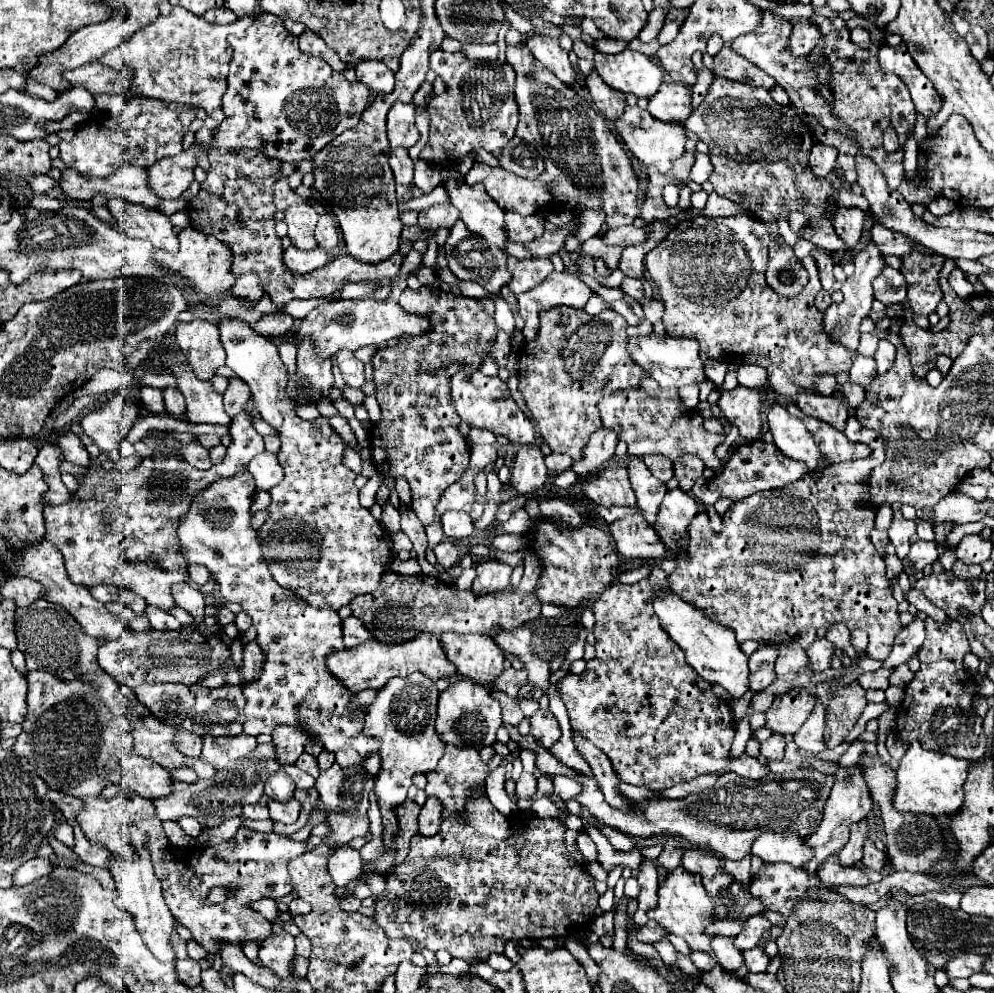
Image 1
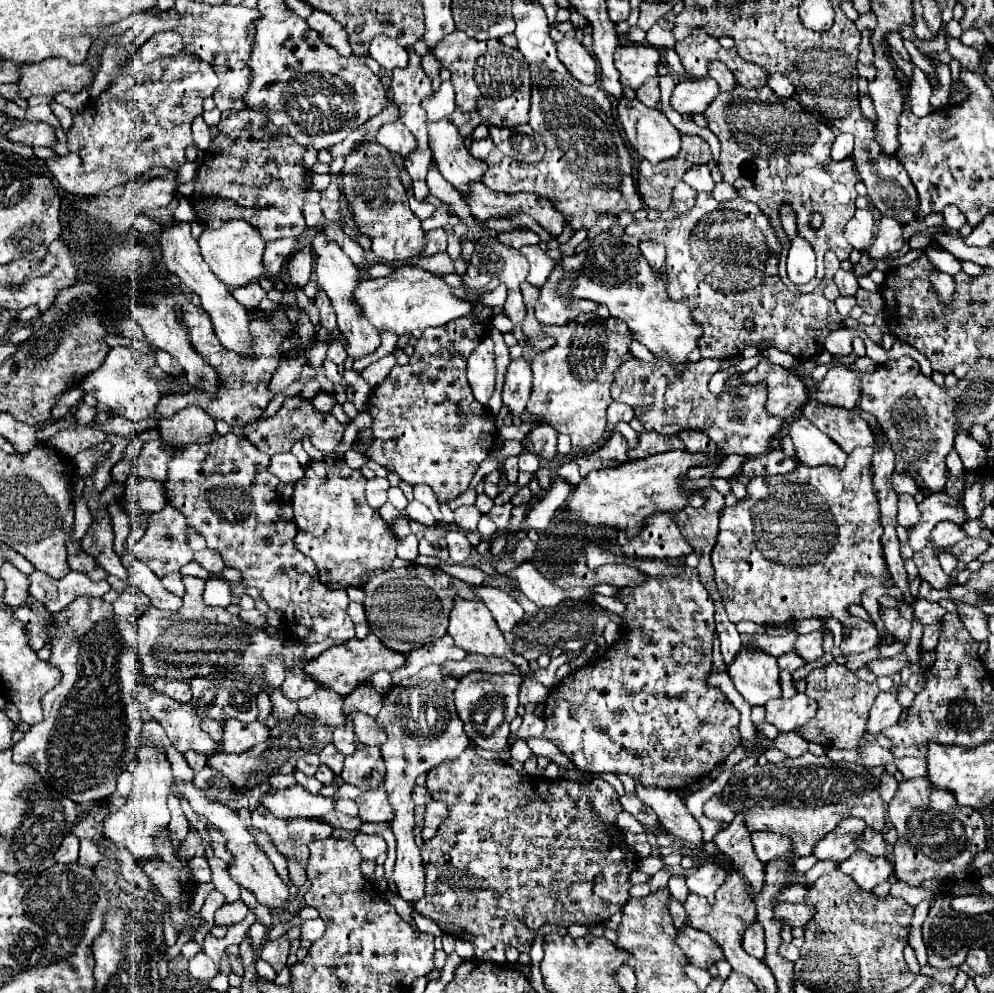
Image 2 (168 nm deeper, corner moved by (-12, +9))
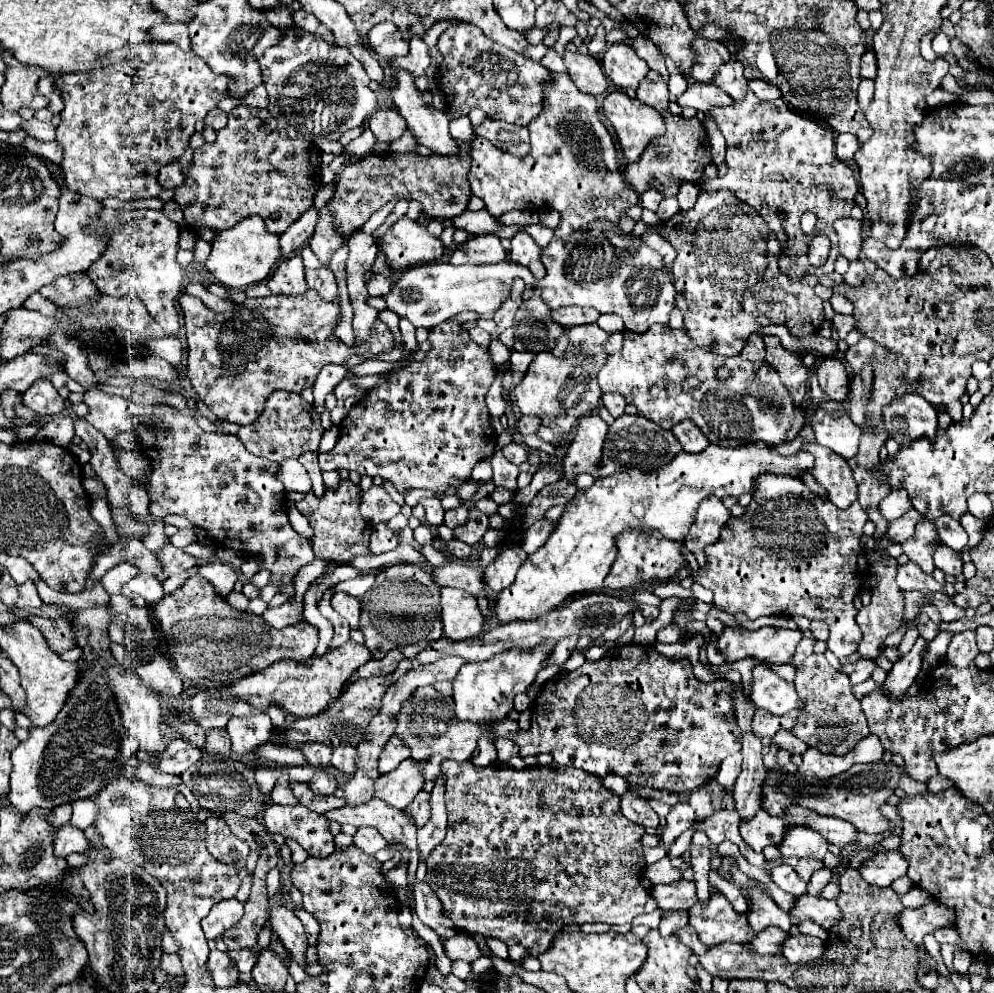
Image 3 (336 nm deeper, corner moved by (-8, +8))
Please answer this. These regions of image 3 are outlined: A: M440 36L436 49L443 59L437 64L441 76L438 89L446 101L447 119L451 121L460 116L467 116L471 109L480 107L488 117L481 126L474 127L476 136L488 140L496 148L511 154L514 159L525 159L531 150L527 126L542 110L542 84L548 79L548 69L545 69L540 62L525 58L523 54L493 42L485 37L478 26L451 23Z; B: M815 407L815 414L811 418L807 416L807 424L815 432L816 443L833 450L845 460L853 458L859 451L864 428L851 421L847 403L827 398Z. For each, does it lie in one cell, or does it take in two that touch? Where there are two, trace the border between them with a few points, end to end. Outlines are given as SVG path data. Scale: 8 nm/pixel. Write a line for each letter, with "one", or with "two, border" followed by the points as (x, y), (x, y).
A: two, border (488, 117), (507, 121), (526, 127)
B: one

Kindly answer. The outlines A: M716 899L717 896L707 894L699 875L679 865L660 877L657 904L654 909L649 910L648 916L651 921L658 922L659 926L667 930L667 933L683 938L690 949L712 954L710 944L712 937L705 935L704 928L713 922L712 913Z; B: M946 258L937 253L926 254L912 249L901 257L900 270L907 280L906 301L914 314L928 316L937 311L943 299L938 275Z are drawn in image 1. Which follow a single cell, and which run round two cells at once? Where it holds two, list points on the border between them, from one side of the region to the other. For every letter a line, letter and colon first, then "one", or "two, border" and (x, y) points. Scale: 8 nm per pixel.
A: one
B: one

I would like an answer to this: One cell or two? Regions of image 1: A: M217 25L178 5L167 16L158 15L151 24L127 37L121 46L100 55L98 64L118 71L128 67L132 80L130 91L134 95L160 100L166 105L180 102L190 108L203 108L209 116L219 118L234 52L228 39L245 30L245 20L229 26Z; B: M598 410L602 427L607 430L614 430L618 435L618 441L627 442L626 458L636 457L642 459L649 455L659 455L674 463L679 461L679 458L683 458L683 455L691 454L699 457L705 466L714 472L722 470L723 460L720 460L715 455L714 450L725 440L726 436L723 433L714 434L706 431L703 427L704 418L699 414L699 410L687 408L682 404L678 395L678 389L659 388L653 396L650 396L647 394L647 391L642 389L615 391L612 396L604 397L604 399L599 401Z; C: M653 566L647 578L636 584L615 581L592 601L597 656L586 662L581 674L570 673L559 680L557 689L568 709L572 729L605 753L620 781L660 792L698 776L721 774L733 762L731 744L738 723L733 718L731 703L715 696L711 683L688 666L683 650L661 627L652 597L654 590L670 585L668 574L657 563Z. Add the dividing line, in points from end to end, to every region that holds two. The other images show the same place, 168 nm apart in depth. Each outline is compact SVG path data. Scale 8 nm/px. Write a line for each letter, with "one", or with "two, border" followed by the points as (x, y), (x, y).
A: one
B: one
C: one

